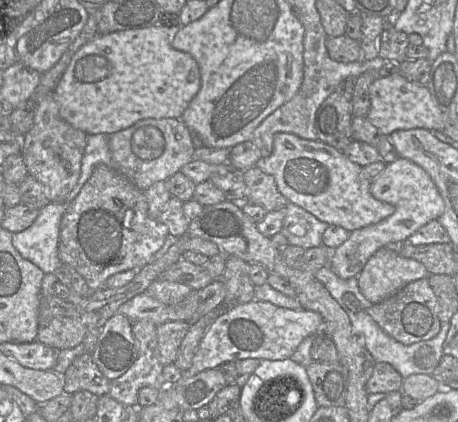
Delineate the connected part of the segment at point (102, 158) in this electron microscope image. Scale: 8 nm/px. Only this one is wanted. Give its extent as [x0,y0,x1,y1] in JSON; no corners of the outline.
[64,134,112,204]

